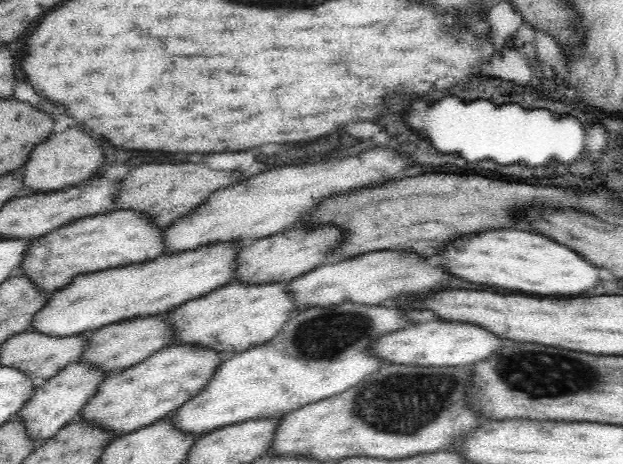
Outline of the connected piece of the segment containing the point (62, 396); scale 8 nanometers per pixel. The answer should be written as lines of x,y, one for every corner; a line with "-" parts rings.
80,360
68,364
54,377
47,379
34,389
32,400
20,411
16,418
26,422
28,434
36,440
48,440
56,435
60,429
64,429
70,422
78,420
82,409
89,405
106,377
110,373
104,368
92,364
86,360

